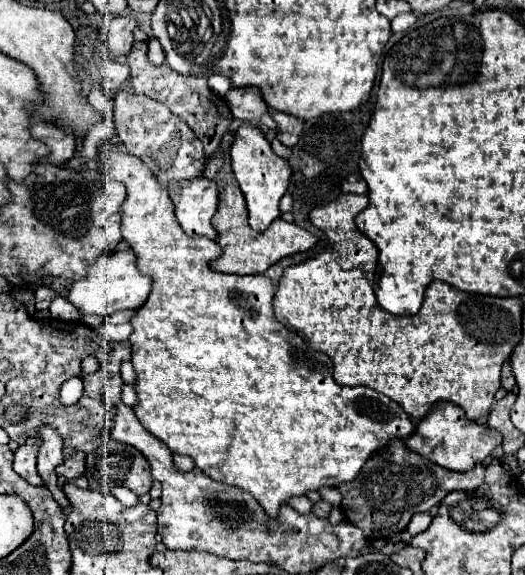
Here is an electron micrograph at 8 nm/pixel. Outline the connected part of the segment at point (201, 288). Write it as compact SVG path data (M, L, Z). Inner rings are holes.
M99 143L97 151L101 157L103 179L121 181L127 187L127 199L121 207L121 219L123 219L121 233L123 233L123 239L127 241L127 245L137 255L139 271L153 279L149 299L145 301L145 305L141 305L135 311L135 315L129 321L133 325L133 333L129 337L131 363L137 373L137 381L135 381L137 405L133 407L133 411L135 411L139 423L151 435L155 435L161 443L165 443L169 451L179 453L179 455L189 455L195 461L195 465L201 471L205 471L207 475L211 475L213 479L219 479L227 485L243 487L243 491L253 495L261 503L261 507L267 511L267 515L271 515L273 519L277 517L279 507L291 495L305 495L307 491L315 491L321 485L335 487L343 481L353 481L373 451L385 447L393 437L405 439L407 435L411 435L413 423L399 403L393 403L389 397L385 397L383 393L377 393L375 389L369 389L369 387L343 387L343 385L335 383L331 359L325 353L309 349L307 341L301 335L287 329L281 321L275 319L275 315L273 315L275 287L269 277L265 277L265 275L227 275L227 273L217 273L217 271L209 269L209 261L219 257L219 245L211 239L189 239L189 235L183 235L183 229L175 223L173 203L171 203L165 187L159 183L159 179L155 179L155 175L151 175L151 171L147 169L147 165L141 159L127 153L119 143Z

